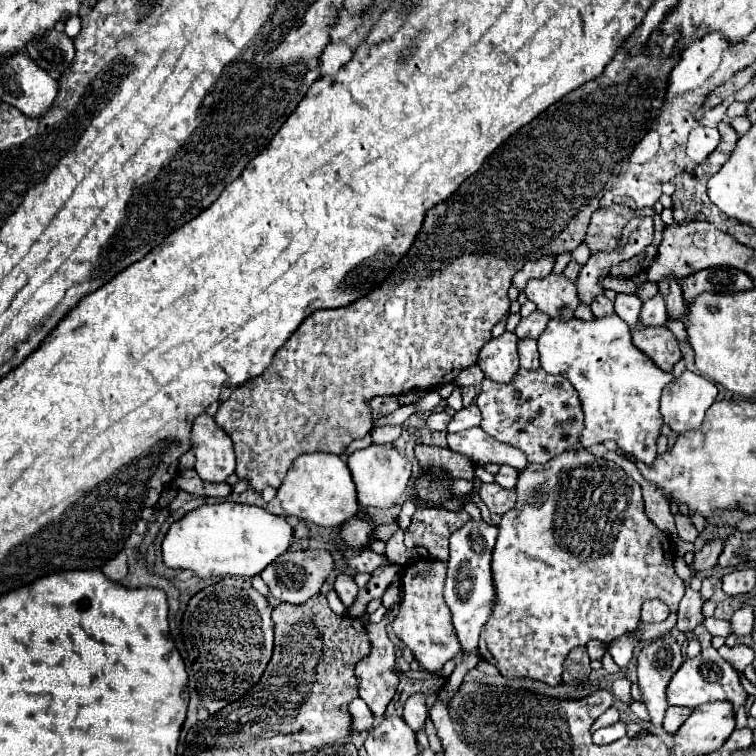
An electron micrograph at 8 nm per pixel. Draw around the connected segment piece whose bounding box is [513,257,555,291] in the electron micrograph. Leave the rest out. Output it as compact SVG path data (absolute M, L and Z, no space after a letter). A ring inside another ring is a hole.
M555 257L537 259L537 261L525 263L525 267L521 267L521 271L517 271L517 275L513 277L513 285L523 291L525 289L525 283L529 279L541 279L541 277L549 275L551 269L553 269L553 263L555 263Z

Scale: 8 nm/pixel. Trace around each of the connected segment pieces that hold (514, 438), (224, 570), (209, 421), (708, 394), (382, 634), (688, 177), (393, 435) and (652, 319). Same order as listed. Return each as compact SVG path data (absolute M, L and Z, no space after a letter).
M519 367L517 377L507 385L483 379L475 403L483 415L481 429L493 439L521 449L529 463L545 465L555 455L573 449L583 431L577 391L573 391L573 385L563 375L549 375L541 367L533 371Z
M217 503L203 505L171 525L163 539L163 561L171 569L189 569L199 577L253 577L291 547L293 527L285 515L273 515L263 507Z
M201 413L193 423L191 451L195 453L195 471L203 481L221 483L235 471L233 443L207 413Z
M683 371L681 377L671 381L661 395L663 421L675 431L685 433L697 429L705 411L717 397L717 387L693 371Z
M399 603L395 604L385 614L384 619L377 623L367 623L367 633L369 633L369 639L371 639L371 655L365 657L357 667L355 667L355 673L359 677L359 697L369 705L369 709L373 711L375 717L381 717L389 705L389 701L393 699L393 695L397 693L397 685L399 685L399 677L395 675L393 667L395 667L395 647L391 643L391 639L387 637L386 627L392 622L399 609Z
M723 121L717 125L717 129L721 133L721 141L719 141L717 149L707 157L707 161L701 163L701 165L695 165L693 171L679 173L677 177L671 179L671 183L675 185L675 193L673 193L671 199L673 199L673 217L675 217L677 223L683 223L683 221L707 221L707 223L713 223L717 227L727 227L727 219L717 209L717 205L711 203L711 199L707 197L707 181L715 171L719 171L721 163L725 163L729 159L729 155L731 155L731 151L733 151L739 137L737 137L735 129L731 125L727 125L727 123L723 123Z
M395 425L395 427L377 427L373 429L373 443L377 445L385 445L385 443L393 443L395 439L399 439L403 431L403 425Z
M659 293L643 303L643 309L641 309L641 323L643 325L647 325L647 327L649 325L665 325L667 319L669 319L669 313L665 307L665 299L661 299Z

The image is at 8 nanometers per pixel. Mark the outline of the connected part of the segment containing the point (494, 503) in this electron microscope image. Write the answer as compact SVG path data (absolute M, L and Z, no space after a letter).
M481 483L477 495L495 515L503 515L505 511L509 511L517 499L515 489L503 489L497 483Z

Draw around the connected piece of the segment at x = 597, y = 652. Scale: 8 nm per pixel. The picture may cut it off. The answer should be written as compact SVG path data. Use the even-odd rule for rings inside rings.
M591 640L586 645L587 652L589 654L590 659L593 660L601 660L605 651L607 649L606 644L599 640Z

